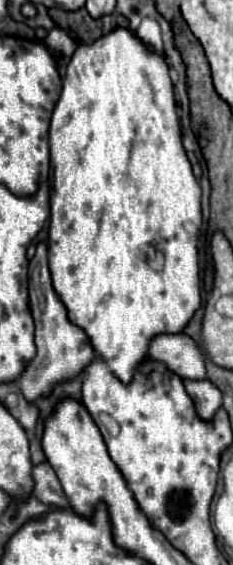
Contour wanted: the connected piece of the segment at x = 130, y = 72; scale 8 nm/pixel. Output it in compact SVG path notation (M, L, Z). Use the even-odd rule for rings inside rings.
M115 28L111 30L109 34L101 36L99 40L95 40L93 44L89 46L77 46L69 66L67 66L67 76L65 76L65 82L63 82L63 92L61 92L61 98L59 102L55 104L55 110L53 110L53 116L51 116L51 126L49 126L49 150L51 150L51 170L49 170L49 202L51 202L51 220L49 220L49 270L51 270L51 278L53 278L53 288L55 292L59 294L59 298L63 300L63 304L67 306L67 312L69 312L69 318L73 324L81 326L87 336L91 338L91 344L95 348L95 352L107 362L107 366L113 370L113 374L121 380L121 382L129 382L133 378L133 372L137 368L137 364L145 358L147 354L147 346L149 346L149 340L155 336L155 334L161 334L161 332L169 332L169 334L175 334L175 332L181 332L185 328L185 324L193 318L195 310L199 308L201 304L201 290L199 290L199 260L197 260L197 240L199 240L199 228L201 228L201 188L199 188L199 182L195 180L193 176L193 170L191 170L191 164L187 160L187 154L183 150L183 144L181 144L181 128L179 128L179 118L177 118L177 104L175 104L175 92L173 92L173 80L171 80L171 66L165 62L165 58L161 54L155 54L143 40L139 40L131 30L127 28ZM151 244L159 244L159 248L165 252L165 266L161 272L155 272L147 266L147 256L151 254L153 256L153 248Z

